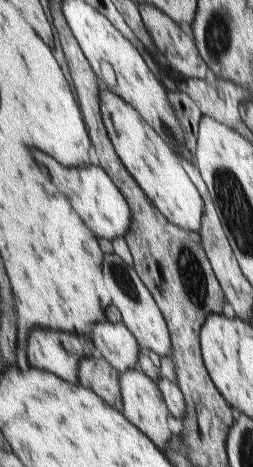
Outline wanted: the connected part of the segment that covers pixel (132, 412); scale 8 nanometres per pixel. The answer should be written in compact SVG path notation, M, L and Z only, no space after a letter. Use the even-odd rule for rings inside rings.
M135 368L120 373L119 376L120 391L122 394L123 414L128 417L133 426L137 426L149 437L161 450L167 448L167 442L170 442L171 430L167 422L167 406L161 396L161 390L157 384L151 380L141 369Z

